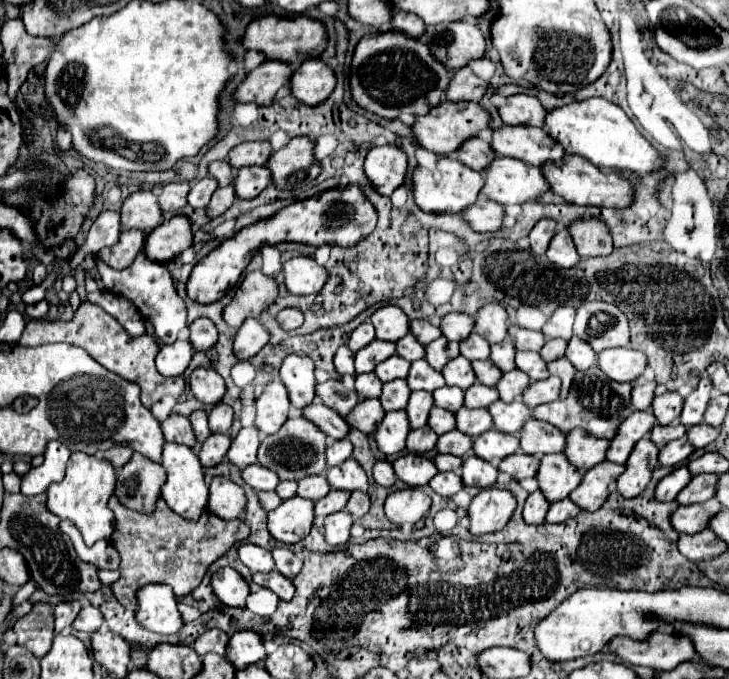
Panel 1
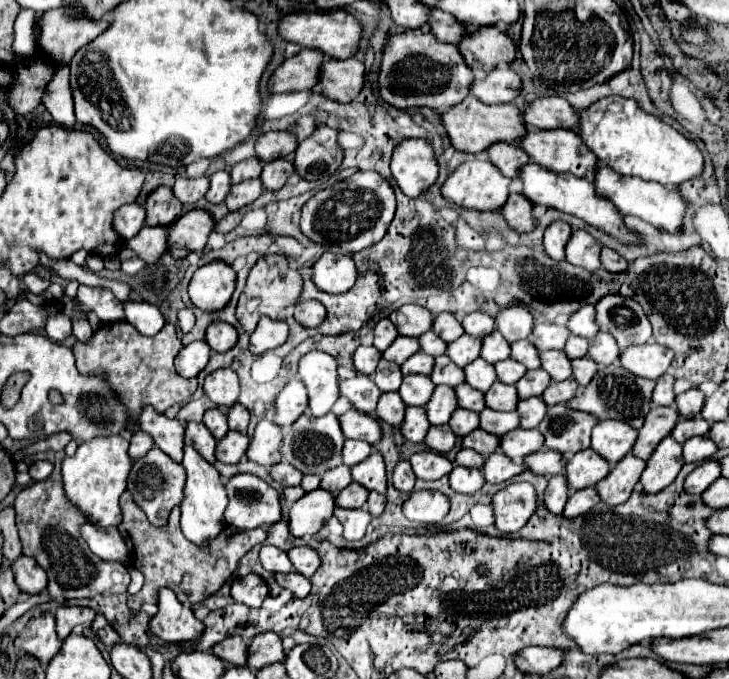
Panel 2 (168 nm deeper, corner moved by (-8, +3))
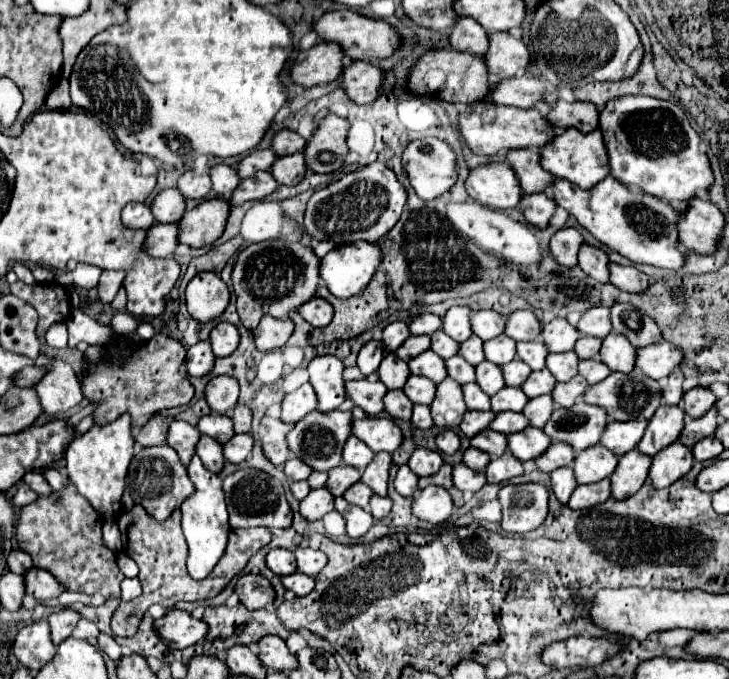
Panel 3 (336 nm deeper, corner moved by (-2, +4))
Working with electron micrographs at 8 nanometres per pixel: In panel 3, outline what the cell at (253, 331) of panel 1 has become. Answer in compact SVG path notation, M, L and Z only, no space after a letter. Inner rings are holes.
M263 317L259 327L253 331L255 335L255 345L259 351L273 351L279 349L287 343L287 339L293 333L293 321L291 319L273 319L273 317Z

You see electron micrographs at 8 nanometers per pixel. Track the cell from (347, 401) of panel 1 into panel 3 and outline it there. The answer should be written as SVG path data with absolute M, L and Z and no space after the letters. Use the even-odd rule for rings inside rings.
M357 379L345 383L347 397L361 407L367 415L377 415L383 411L383 395L387 393L387 387L381 381L369 381L369 379Z

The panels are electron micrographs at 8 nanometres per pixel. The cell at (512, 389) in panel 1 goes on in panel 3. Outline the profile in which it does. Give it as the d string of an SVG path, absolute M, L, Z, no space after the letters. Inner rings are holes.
M541 369L541 371L533 371L527 381L521 385L523 393L531 399L531 397L539 397L539 395L545 395L545 393L551 393L553 387L555 387L555 377L547 371L547 369Z

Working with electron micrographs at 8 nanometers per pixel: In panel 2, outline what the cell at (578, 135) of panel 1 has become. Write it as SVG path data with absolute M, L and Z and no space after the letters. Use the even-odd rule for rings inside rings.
M609 96L581 112L579 134L601 164L621 176L639 176L665 186L679 186L703 174L699 146L661 118L645 112L633 98Z

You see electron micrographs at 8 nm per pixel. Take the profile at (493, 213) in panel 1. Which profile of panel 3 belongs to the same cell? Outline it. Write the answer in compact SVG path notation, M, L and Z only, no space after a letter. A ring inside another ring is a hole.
M544 192L523 195L519 201L519 209L527 223L531 223L537 229L545 229L549 217L555 213L555 201L549 199Z

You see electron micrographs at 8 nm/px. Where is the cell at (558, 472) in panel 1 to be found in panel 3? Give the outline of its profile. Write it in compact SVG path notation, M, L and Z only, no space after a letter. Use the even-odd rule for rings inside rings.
M593 445L575 455L573 471L577 483L597 483L609 477L617 467L617 457L603 445Z

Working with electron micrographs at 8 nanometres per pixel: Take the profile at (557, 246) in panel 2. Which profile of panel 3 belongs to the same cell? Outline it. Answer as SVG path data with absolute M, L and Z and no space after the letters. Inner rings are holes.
M563 227L563 229L559 229L551 237L551 241L549 241L549 253L553 255L553 259L559 265L573 267L577 263L577 251L579 251L581 243L583 243L583 237L581 237L581 233L577 229Z

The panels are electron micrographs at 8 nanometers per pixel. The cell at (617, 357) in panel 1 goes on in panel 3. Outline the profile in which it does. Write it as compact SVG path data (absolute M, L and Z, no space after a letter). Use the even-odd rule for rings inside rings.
M661 341L637 349L635 367L641 369L647 377L659 381L667 377L679 365L679 361L681 361L681 349L667 341Z

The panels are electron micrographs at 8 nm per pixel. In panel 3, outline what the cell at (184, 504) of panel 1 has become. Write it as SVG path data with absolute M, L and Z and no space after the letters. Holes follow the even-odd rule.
M193 455L191 463L187 465L187 473L191 483L195 485L193 495L189 495L183 505L181 505L181 525L183 525L183 535L189 545L189 559L187 559L187 571L193 579L205 579L211 569L217 565L217 561L223 555L223 547L227 545L227 535L229 535L229 515L227 515L227 505L225 505L225 495L221 491L221 477L217 473L211 473L203 463Z

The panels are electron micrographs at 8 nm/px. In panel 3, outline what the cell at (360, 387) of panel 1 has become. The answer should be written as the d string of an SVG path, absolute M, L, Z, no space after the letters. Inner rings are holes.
M387 355L379 369L377 369L377 375L379 375L379 381L383 381L383 385L387 389L401 389L403 383L407 381L409 377L409 371L407 371L407 363L403 359L395 359L395 355Z

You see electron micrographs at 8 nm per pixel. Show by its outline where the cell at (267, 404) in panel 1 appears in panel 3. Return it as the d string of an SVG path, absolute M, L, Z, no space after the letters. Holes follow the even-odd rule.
M309 383L301 385L297 391L285 395L285 399L281 401L281 421L283 423L297 423L299 419L303 419L303 415L311 413L317 407L317 399L315 399L315 391L311 389Z

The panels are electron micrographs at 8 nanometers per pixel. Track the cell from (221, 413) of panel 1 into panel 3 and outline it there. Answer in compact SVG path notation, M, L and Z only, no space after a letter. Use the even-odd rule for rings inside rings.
M239 403L233 409L231 419L233 419L233 425L235 425L235 433L249 433L249 429L251 429L251 411L249 411L249 407Z

